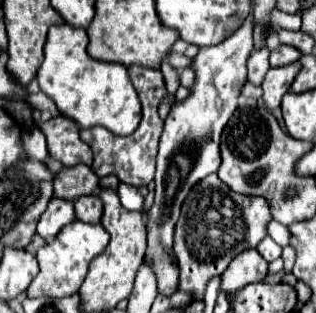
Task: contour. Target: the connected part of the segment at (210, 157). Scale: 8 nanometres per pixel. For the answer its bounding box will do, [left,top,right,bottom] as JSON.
[145,17,253,297]

